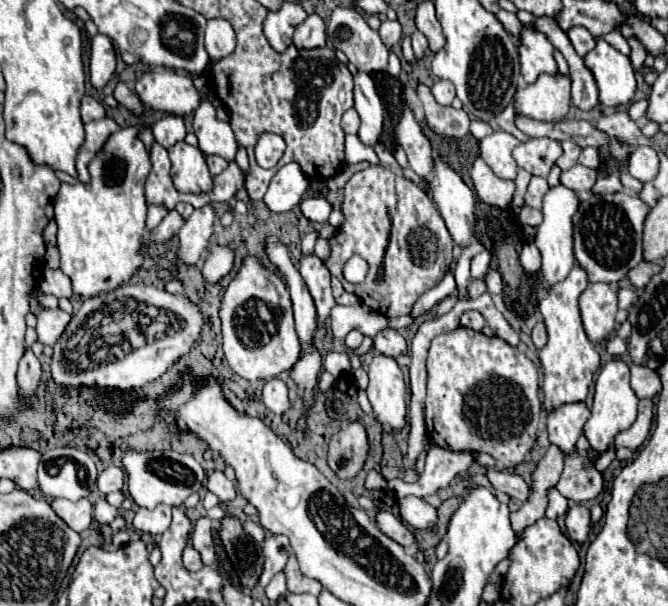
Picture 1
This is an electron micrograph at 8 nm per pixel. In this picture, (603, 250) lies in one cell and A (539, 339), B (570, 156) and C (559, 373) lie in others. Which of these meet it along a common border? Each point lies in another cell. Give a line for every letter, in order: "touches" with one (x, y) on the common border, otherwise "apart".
A: apart
B: apart
C: touches (584, 273)

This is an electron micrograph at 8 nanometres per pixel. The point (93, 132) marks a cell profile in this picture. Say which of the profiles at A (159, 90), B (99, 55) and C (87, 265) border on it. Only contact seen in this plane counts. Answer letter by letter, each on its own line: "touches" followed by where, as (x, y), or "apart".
A: apart
B: apart
C: touches (92, 158)

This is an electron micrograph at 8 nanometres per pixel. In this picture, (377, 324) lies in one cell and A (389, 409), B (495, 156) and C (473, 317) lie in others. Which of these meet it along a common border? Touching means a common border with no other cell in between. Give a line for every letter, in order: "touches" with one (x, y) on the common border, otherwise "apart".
A: apart
B: apart
C: apart

